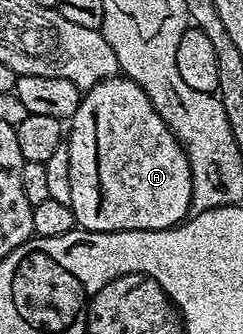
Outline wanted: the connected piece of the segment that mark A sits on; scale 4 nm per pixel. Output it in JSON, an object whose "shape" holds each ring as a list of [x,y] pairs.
{"shape":[[[115,75],[96,83],[83,92],[78,110],[69,122],[68,140],[65,144],[68,147],[68,175],[72,183],[72,199],[69,207],[74,212],[75,222],[81,228],[90,233],[119,233],[121,229],[172,229],[175,225],[187,220],[188,212],[191,210],[192,179],[190,178],[190,164],[186,158],[186,152],[182,150],[182,144],[174,138],[173,131],[166,126],[164,119],[160,119],[160,115],[154,110],[148,99],[148,95],[130,77]]]}

